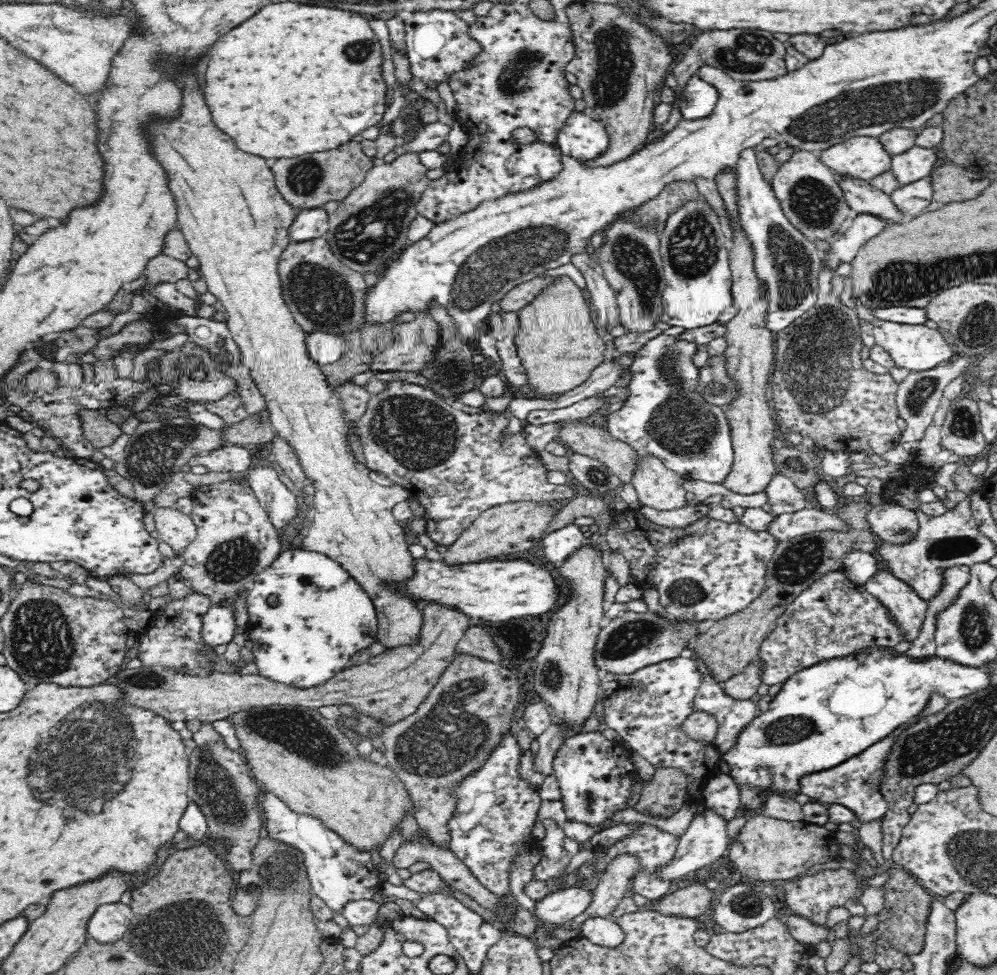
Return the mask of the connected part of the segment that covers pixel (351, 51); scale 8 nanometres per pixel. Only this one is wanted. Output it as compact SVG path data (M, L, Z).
M276 2L270 6L260 8L252 18L224 34L208 52L208 68L206 68L206 86L204 86L204 98L206 104L212 110L214 122L234 138L237 147L244 152L250 152L254 156L262 158L296 158L303 154L312 152L322 152L338 148L340 144L352 140L356 134L376 126L386 110L386 94L388 94L388 84L382 76L382 42L378 34L372 30L370 20L364 18L352 10L334 10L326 6L304 6L296 2Z

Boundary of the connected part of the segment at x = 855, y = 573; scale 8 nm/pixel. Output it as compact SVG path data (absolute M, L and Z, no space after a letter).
M850 549L842 557L843 575L854 585L864 587L868 580L872 580L878 570L881 570L881 561L874 553L862 549Z

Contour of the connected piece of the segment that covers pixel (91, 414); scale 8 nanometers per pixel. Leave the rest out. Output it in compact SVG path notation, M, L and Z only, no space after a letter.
M80 408L78 416L84 436L95 449L113 444L123 434L120 425L108 420L101 409Z

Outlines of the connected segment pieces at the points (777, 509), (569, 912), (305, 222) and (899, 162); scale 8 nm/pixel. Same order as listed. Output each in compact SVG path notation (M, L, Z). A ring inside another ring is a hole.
M784 475L774 476L765 492L771 512L775 515L800 512L808 505L808 500L804 496L805 490L797 487L793 480Z
M575 883L568 888L550 892L536 901L536 920L551 926L567 925L573 918L590 908L594 900L594 888L584 883Z
M322 207L320 209L300 211L287 233L290 243L302 243L319 237L324 237L329 229L329 215Z
M912 146L908 150L891 156L891 171L902 186L910 184L933 172L934 161L938 157L936 148Z

